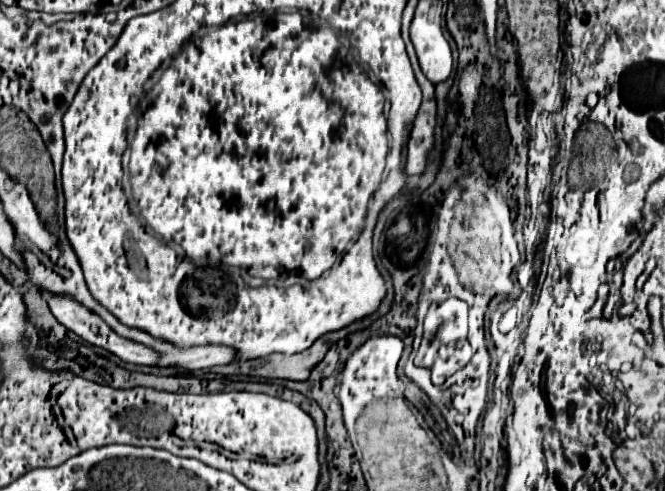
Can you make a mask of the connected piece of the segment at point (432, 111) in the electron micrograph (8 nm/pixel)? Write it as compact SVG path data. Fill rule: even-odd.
M413 63L417 83L423 91L423 105L419 109L419 117L415 119L415 127L409 139L407 153L407 175L423 175L435 145L435 119L437 119L437 103L435 103L435 85L421 73L419 65Z

